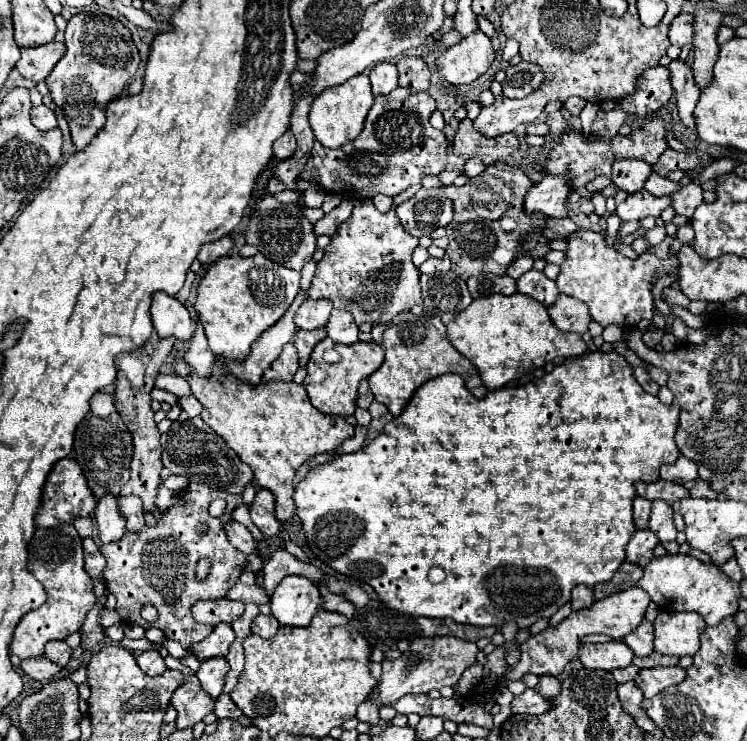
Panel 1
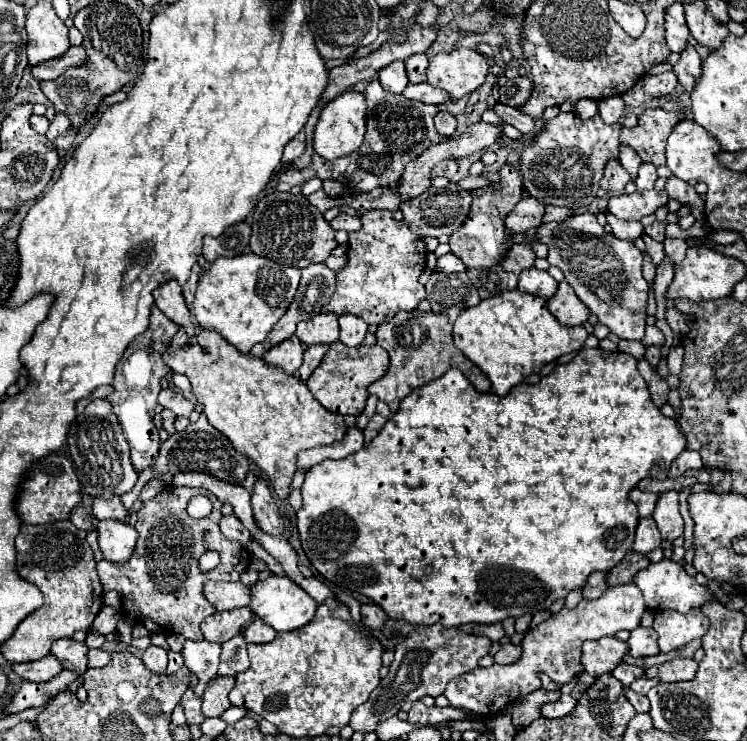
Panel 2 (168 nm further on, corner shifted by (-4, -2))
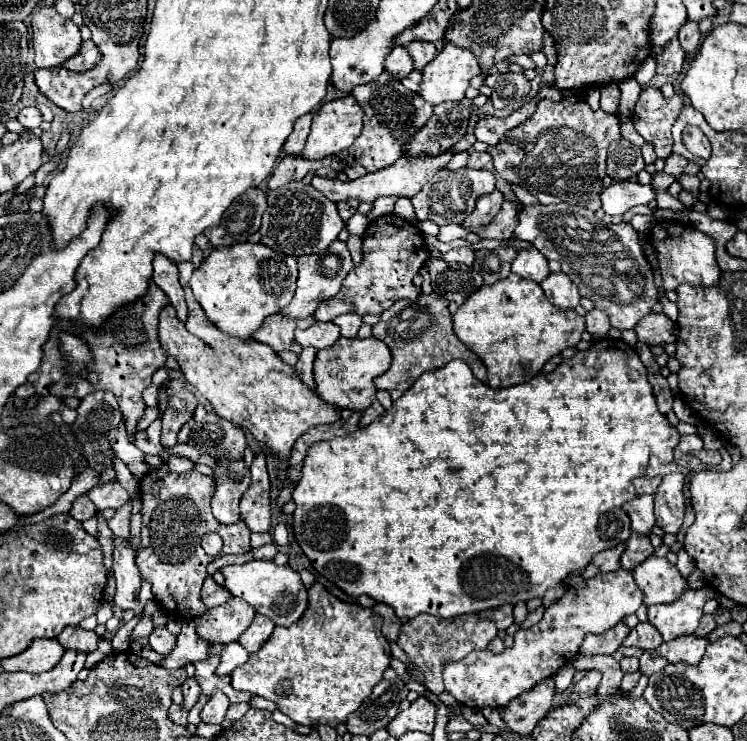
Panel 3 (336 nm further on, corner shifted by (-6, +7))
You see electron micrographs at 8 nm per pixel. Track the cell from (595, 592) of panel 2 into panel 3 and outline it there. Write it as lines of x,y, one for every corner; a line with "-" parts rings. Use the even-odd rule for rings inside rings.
624,545
600,551
600,553
596,553
592,557
592,565
596,565
600,573
612,573
612,571
620,569
620,555
622,555
622,551
624,551

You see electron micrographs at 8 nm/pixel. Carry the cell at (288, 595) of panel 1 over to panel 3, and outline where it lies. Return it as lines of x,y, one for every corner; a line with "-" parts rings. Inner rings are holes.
248,561
244,565
222,567
222,573
224,573
224,579
226,579
224,587
234,597
248,601
258,613
268,615
276,625
290,627
292,623
296,623
302,617
302,613
308,607
306,587
300,581
298,571
294,571
288,565
280,567
280,565
274,565
272,561

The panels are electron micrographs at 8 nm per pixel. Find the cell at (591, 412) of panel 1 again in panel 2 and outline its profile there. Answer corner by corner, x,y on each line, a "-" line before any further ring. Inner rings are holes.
582,348
572,362
556,366
556,370
544,376
538,384
518,384
502,398
494,392
480,394
466,376
454,368
406,396
398,412
382,426
372,442
364,444
362,450
342,460
324,460
306,472
302,484
302,508
298,510
300,542
310,564
324,576
324,580
368,596
394,620
406,620
410,624
440,622
442,626
452,628
468,622
494,624
508,616
518,618
526,612
534,614
536,610
550,608
558,598
566,598
570,590
582,588
594,570
606,572
626,556
638,524
636,504
628,496
630,490
648,476
668,478
668,468
686,448
684,444
686,440
678,424
672,418
662,416
650,400
648,386
638,374
636,358
624,352
-
426,566
432,566
430,574
424,572

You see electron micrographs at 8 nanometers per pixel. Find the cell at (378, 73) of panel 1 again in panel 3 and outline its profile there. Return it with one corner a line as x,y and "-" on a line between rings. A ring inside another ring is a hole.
394,47
386,59
384,59
384,69
394,77
394,79
404,79
408,73
414,71
412,57
404,47

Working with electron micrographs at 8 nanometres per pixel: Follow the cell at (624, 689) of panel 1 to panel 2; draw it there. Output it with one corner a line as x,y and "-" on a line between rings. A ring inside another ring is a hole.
640,676
630,688
632,690
636,690
636,692
640,692
640,694
646,694
652,686
656,686
660,680
658,678
646,678
646,676

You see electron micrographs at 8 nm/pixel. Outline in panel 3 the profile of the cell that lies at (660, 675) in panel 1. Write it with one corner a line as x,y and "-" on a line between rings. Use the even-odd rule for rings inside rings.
682,635
680,639
662,643
656,649
656,655
664,657
668,663
688,663
688,665
698,665
708,641
704,637
696,635

